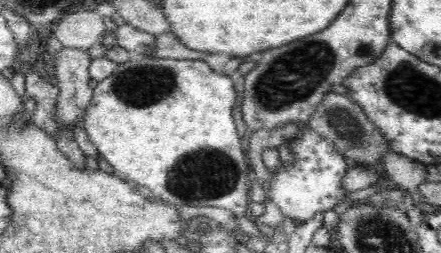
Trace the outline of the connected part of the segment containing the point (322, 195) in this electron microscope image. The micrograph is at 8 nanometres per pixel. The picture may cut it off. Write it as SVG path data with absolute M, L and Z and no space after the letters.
M305 125L299 133L286 141L295 151L295 165L279 163L281 171L271 173L270 190L265 191L285 214L287 219L299 219L307 222L313 219L316 213L325 214L334 209L345 199L345 191L341 189L341 181L345 177L351 163L346 157L332 144L332 141L323 139L312 127Z

